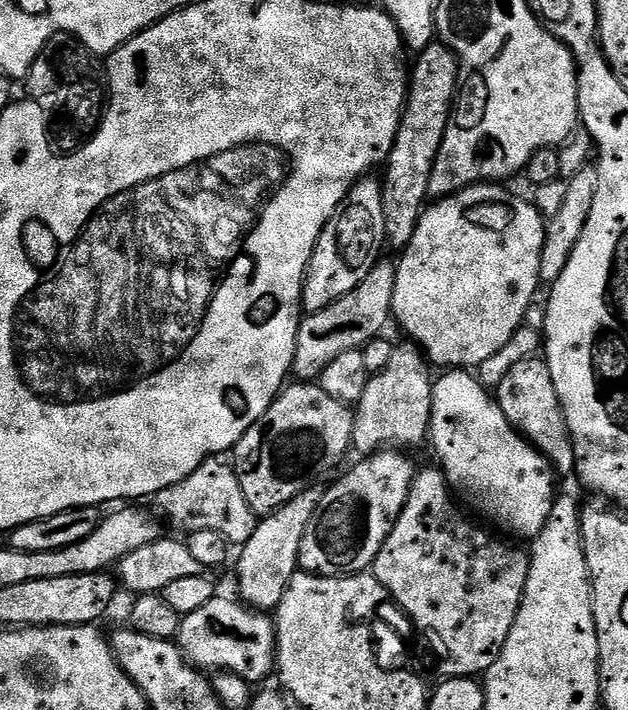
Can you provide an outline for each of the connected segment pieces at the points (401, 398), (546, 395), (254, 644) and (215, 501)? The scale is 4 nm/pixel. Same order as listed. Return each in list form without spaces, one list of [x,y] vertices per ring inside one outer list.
[[[403,342],[404,344],[397,343],[392,349],[390,354],[390,362],[386,362],[386,366],[382,366],[380,372],[374,372],[369,375],[366,382],[366,390],[362,390],[362,398],[354,406],[354,430],[352,431],[352,448],[355,451],[360,451],[360,454],[371,454],[373,452],[379,452],[381,450],[412,450],[415,444],[420,444],[429,439],[430,429],[432,427],[432,386],[434,383],[433,373],[428,373],[430,369],[429,361],[426,359],[423,352],[411,342]]]
[[[543,358],[523,360],[510,366],[506,378],[494,389],[494,399],[500,404],[502,414],[514,425],[516,431],[548,460],[557,473],[572,476],[576,471],[576,446],[568,433],[568,423],[550,378],[548,362]]]
[[[217,594],[206,606],[181,619],[178,647],[184,659],[197,669],[233,672],[256,686],[259,680],[271,677],[276,666],[276,625],[271,615],[250,608],[239,599],[227,600]]]
[[[220,458],[206,460],[182,482],[157,492],[154,497],[155,511],[163,517],[166,524],[168,519],[170,527],[184,532],[180,534],[214,530],[229,545],[242,546],[250,538],[250,534],[254,534],[258,517],[242,494],[242,486],[236,480],[235,467],[228,462],[223,464],[222,461]]]

